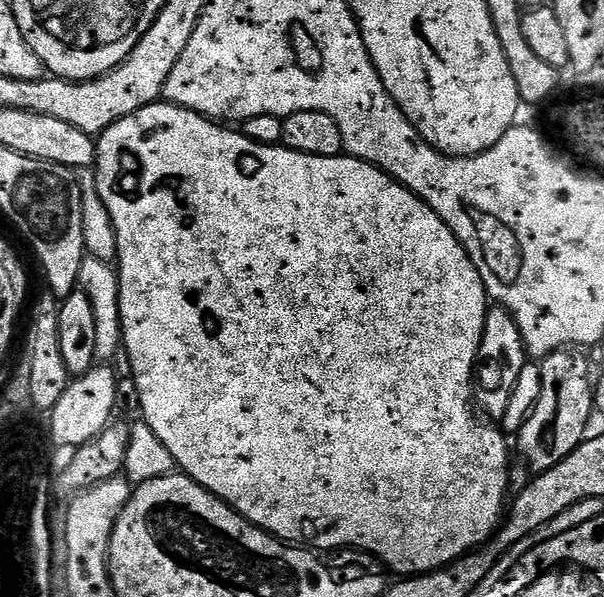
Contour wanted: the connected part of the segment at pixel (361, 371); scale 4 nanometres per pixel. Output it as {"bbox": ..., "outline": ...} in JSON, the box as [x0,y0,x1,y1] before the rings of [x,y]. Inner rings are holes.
{"bbox":[95,102,511,576],"outline":[[[158,102],[158,103],[155,103],[155,104],[148,104],[148,105],[147,105],[147,106],[143,106],[143,110],[135,110],[135,114],[131,114],[131,115],[130,115],[130,116],[128,116],[128,117],[127,117],[127,118],[123,118],[123,119],[122,119],[122,120],[120,120],[120,121],[119,121],[119,122],[115,122],[115,123],[114,123],[114,124],[112,124],[112,125],[111,125],[111,126],[107,126],[107,130],[106,130],[106,131],[105,131],[105,132],[103,132],[103,133],[101,133],[101,135],[100,135],[100,136],[98,136],[98,137],[96,137],[96,140],[95,140],[95,143],[96,143],[96,145],[97,145],[97,159],[96,159],[96,161],[95,161],[95,175],[96,175],[96,177],[97,177],[97,189],[98,189],[98,190],[99,190],[99,196],[100,196],[100,197],[101,197],[101,198],[103,198],[103,204],[104,204],[104,205],[105,205],[105,206],[107,206],[107,214],[111,214],[111,222],[112,222],[112,223],[113,223],[113,225],[114,225],[114,226],[115,226],[115,238],[116,238],[116,239],[117,239],[117,258],[116,258],[116,261],[115,261],[115,267],[116,267],[116,270],[117,270],[117,277],[118,277],[118,278],[119,278],[119,314],[120,314],[120,315],[121,315],[121,342],[122,342],[122,345],[123,345],[123,352],[124,352],[124,355],[126,355],[126,354],[127,354],[127,355],[129,355],[129,368],[130,368],[130,370],[131,370],[131,371],[133,371],[133,376],[134,376],[134,378],[135,378],[135,379],[137,379],[137,400],[138,400],[138,402],[139,402],[139,403],[141,403],[141,412],[142,412],[142,414],[143,414],[143,415],[145,415],[145,416],[142,416],[142,417],[143,417],[143,423],[145,423],[145,424],[146,424],[146,425],[147,425],[147,426],[151,426],[151,430],[155,430],[155,434],[156,434],[156,436],[158,436],[158,438],[159,438],[159,442],[163,442],[163,446],[167,446],[167,450],[171,450],[171,458],[175,458],[175,462],[176,462],[176,463],[177,463],[177,468],[178,468],[178,469],[180,469],[180,471],[181,471],[181,472],[182,472],[182,473],[184,473],[184,475],[186,475],[186,476],[189,476],[189,477],[190,477],[190,478],[191,478],[191,479],[192,479],[192,480],[193,480],[193,481],[195,481],[195,482],[196,482],[196,484],[198,484],[198,485],[199,485],[199,486],[203,486],[203,487],[204,487],[204,488],[206,488],[206,489],[207,489],[207,490],[208,490],[208,491],[209,491],[209,492],[210,492],[210,493],[211,493],[211,494],[215,494],[215,495],[216,495],[216,496],[218,496],[218,498],[219,498],[219,499],[220,499],[220,500],[222,500],[222,502],[224,502],[224,503],[225,503],[225,504],[229,504],[229,505],[231,505],[231,506],[232,506],[232,507],[233,507],[233,509],[234,509],[234,510],[235,510],[235,511],[236,511],[236,512],[238,512],[238,513],[239,513],[239,514],[240,514],[240,515],[241,515],[241,516],[242,516],[242,518],[244,518],[244,520],[250,520],[250,521],[251,521],[251,522],[252,522],[252,523],[253,523],[253,524],[254,524],[254,526],[255,526],[255,527],[257,527],[257,528],[261,528],[261,529],[262,529],[262,530],[263,530],[263,531],[265,531],[265,532],[267,532],[267,533],[269,533],[269,535],[270,535],[270,536],[275,536],[275,537],[277,537],[277,539],[279,539],[279,540],[283,540],[283,541],[286,541],[286,542],[292,542],[292,543],[293,543],[293,544],[294,544],[294,545],[297,545],[297,546],[301,546],[301,545],[305,545],[305,546],[308,546],[308,547],[309,547],[309,548],[310,548],[310,549],[313,549],[313,550],[322,550],[322,549],[321,549],[321,548],[345,548],[345,547],[349,547],[349,548],[362,548],[362,550],[363,550],[363,551],[365,551],[365,552],[370,552],[370,554],[371,554],[371,555],[373,555],[373,556],[378,556],[378,558],[379,558],[379,559],[381,559],[381,560],[382,560],[382,562],[383,562],[383,563],[385,563],[385,564],[386,564],[386,566],[387,566],[387,567],[389,567],[389,568],[390,568],[390,570],[391,570],[391,571],[393,571],[393,572],[397,572],[397,573],[393,573],[393,574],[400,574],[400,575],[401,575],[401,576],[417,576],[417,575],[419,575],[419,574],[420,574],[420,572],[436,572],[436,571],[437,571],[437,569],[439,569],[439,568],[445,568],[445,567],[447,567],[447,566],[448,566],[448,564],[454,564],[454,562],[456,562],[456,561],[457,561],[457,559],[459,559],[459,557],[461,557],[461,556],[464,556],[464,555],[465,555],[465,553],[467,553],[467,552],[471,552],[471,551],[474,551],[474,550],[476,550],[476,549],[478,549],[478,548],[480,548],[480,547],[482,547],[482,546],[484,546],[484,545],[486,545],[486,544],[488,544],[488,543],[489,543],[489,541],[490,541],[490,539],[491,539],[491,537],[492,537],[492,535],[493,535],[493,533],[494,533],[494,532],[496,532],[496,531],[497,531],[497,529],[498,529],[498,527],[499,527],[499,525],[500,525],[500,524],[501,524],[501,523],[502,523],[502,520],[503,520],[503,517],[504,517],[504,516],[505,516],[505,515],[506,515],[506,512],[507,512],[507,497],[508,497],[508,496],[509,496],[509,495],[510,495],[510,492],[509,492],[509,448],[510,448],[510,452],[511,452],[511,444],[510,444],[510,441],[509,441],[509,444],[508,444],[508,442],[507,442],[507,441],[505,441],[505,440],[508,440],[508,439],[507,439],[507,436],[506,436],[506,433],[504,433],[504,432],[502,432],[502,431],[501,431],[501,429],[500,429],[500,427],[498,427],[498,425],[497,425],[497,424],[496,424],[496,423],[493,423],[493,424],[488,424],[488,422],[487,422],[487,421],[485,421],[485,420],[480,420],[480,418],[479,418],[479,417],[477,417],[477,416],[476,416],[476,414],[475,414],[475,413],[473,413],[473,402],[474,402],[474,403],[475,403],[475,369],[476,369],[476,368],[477,368],[477,367],[478,367],[478,364],[479,364],[479,359],[478,359],[478,356],[479,356],[479,354],[480,354],[480,348],[481,348],[481,339],[482,339],[482,338],[483,338],[483,336],[484,336],[484,322],[485,322],[485,317],[486,317],[486,315],[487,315],[487,293],[486,293],[486,290],[485,290],[485,283],[484,283],[484,282],[483,282],[483,278],[482,278],[482,277],[481,277],[481,275],[480,275],[480,274],[479,274],[479,270],[478,270],[478,269],[477,269],[477,267],[476,267],[476,266],[475,266],[475,262],[471,262],[471,258],[470,258],[470,257],[469,257],[469,255],[468,255],[468,254],[467,254],[467,250],[466,250],[466,249],[465,249],[465,247],[463,247],[463,246],[462,246],[462,245],[461,245],[461,243],[460,243],[460,242],[459,242],[459,238],[458,238],[458,237],[457,237],[457,235],[456,235],[456,234],[454,234],[454,233],[453,233],[453,232],[452,232],[452,230],[450,230],[450,229],[449,229],[449,227],[448,227],[448,226],[447,226],[447,222],[443,222],[443,218],[439,218],[439,214],[435,214],[435,210],[431,210],[431,206],[427,206],[427,205],[426,205],[426,204],[424,204],[424,202],[423,202],[423,201],[422,201],[422,200],[421,200],[421,199],[419,199],[419,197],[418,197],[418,196],[416,196],[416,194],[414,194],[414,192],[412,192],[412,190],[411,190],[411,189],[409,189],[409,188],[406,188],[406,187],[405,187],[405,185],[403,185],[403,184],[401,184],[401,183],[400,183],[400,182],[399,182],[399,181],[397,181],[397,180],[396,180],[396,179],[395,179],[395,178],[391,178],[391,177],[390,177],[390,176],[389,176],[389,175],[387,175],[387,174],[386,174],[386,172],[385,172],[385,171],[384,171],[384,170],[383,170],[383,169],[382,169],[382,168],[377,168],[377,167],[375,167],[375,165],[373,165],[373,164],[369,164],[369,163],[368,163],[368,162],[366,162],[366,161],[365,161],[365,160],[360,160],[360,159],[359,159],[359,158],[355,158],[355,157],[354,157],[354,156],[350,156],[350,155],[348,155],[348,154],[342,154],[342,155],[340,155],[340,156],[312,156],[312,155],[311,155],[311,154],[303,154],[303,153],[302,153],[302,152],[296,152],[296,151],[295,151],[295,150],[291,150],[291,149],[290,149],[290,148],[286,148],[286,147],[284,147],[284,146],[278,146],[278,145],[275,145],[275,144],[260,144],[260,143],[259,143],[259,142],[255,142],[255,141],[254,141],[254,140],[252,140],[252,138],[251,138],[251,137],[249,137],[249,136],[248,136],[248,135],[247,135],[247,134],[246,134],[246,133],[245,133],[245,132],[244,132],[244,131],[241,131],[241,132],[232,132],[232,130],[231,130],[231,129],[229,129],[229,128],[232,128],[232,127],[229,127],[229,126],[226,126],[226,125],[225,125],[225,124],[224,124],[224,123],[221,123],[221,122],[218,122],[218,121],[215,121],[215,120],[210,120],[210,119],[209,119],[209,117],[207,117],[207,116],[200,116],[200,115],[199,115],[199,114],[198,114],[198,113],[197,113],[197,112],[192,112],[192,111],[191,111],[191,110],[187,110],[187,109],[186,109],[186,108],[181,108],[181,107],[179,107],[179,106],[178,106],[178,105],[177,105],[177,104],[171,104],[171,103],[168,103],[168,102]]]}

